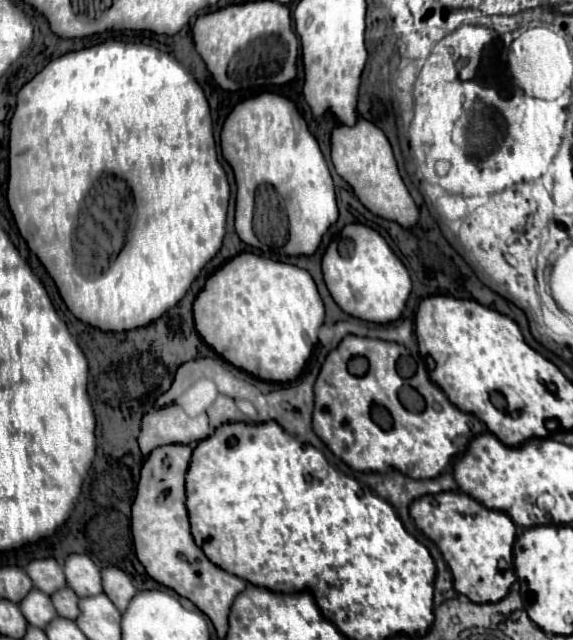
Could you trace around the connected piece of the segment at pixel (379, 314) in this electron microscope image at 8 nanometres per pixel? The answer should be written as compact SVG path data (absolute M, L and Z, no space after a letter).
M362 224L346 226L338 238L330 242L322 258L322 272L326 286L340 308L354 318L374 324L398 320L412 290L412 280L406 266L378 232Z

